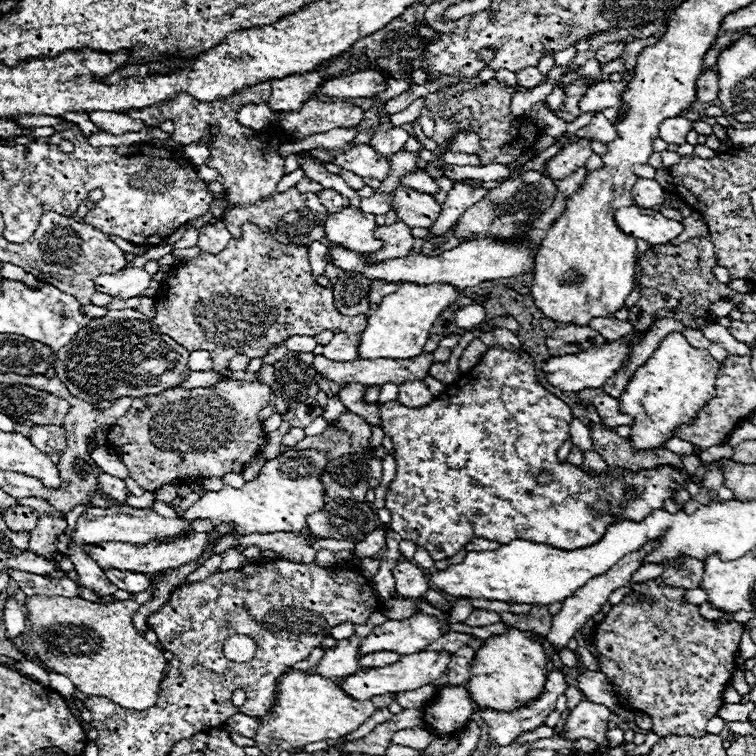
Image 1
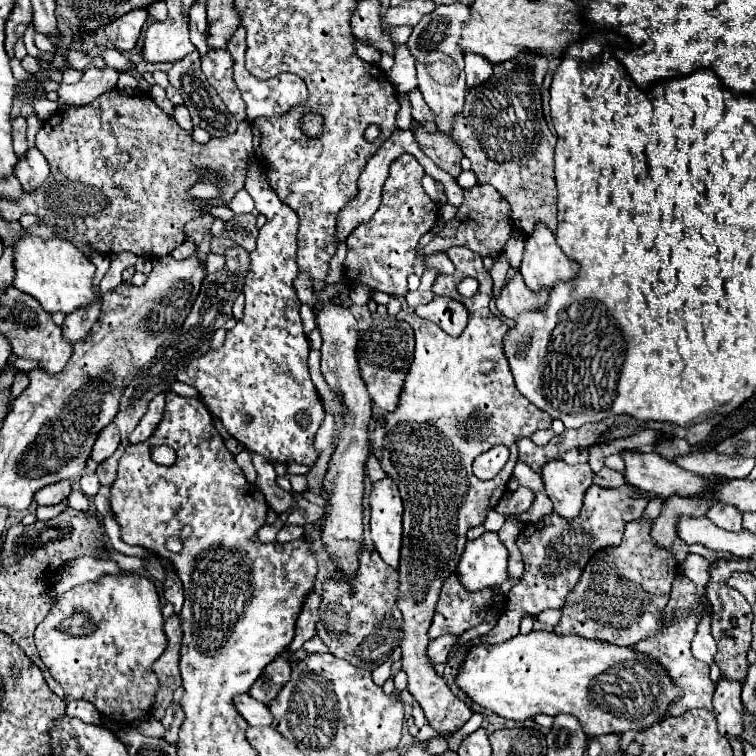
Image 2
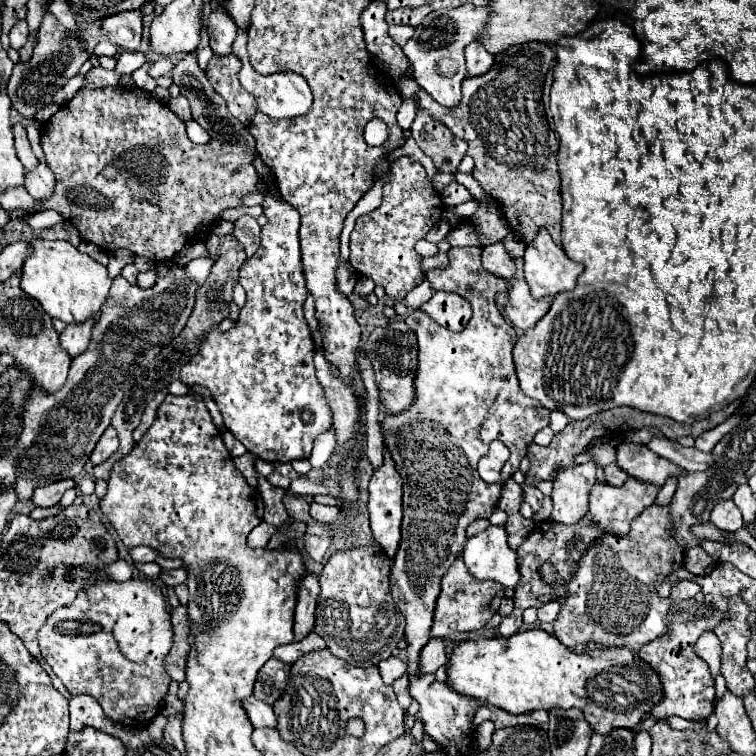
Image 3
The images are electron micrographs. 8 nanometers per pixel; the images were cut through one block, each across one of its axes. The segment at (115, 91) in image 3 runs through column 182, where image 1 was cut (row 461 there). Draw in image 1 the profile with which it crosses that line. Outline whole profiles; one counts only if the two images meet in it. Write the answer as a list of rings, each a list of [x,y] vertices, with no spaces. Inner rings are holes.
[[[264,364],[260,372],[256,372],[254,382],[246,380],[220,380],[216,386],[210,388],[170,388],[158,396],[142,396],[132,402],[132,408],[112,426],[108,434],[108,448],[112,448],[118,458],[130,470],[130,476],[144,488],[144,490],[158,490],[162,482],[172,480],[186,480],[190,476],[202,478],[222,478],[226,472],[242,472],[244,464],[250,462],[260,446],[266,442],[266,434],[262,430],[262,422],[258,420],[258,412],[268,406],[270,394],[274,384],[274,366]],[[136,412],[142,412],[136,416]]]

